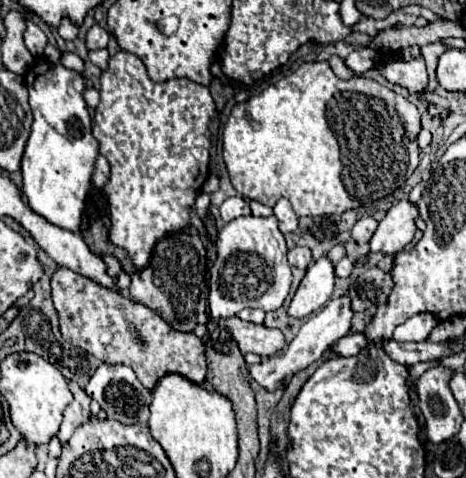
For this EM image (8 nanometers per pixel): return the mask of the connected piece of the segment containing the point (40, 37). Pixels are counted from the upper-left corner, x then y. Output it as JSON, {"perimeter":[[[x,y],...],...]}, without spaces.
{"perimeter":[[[25,19],[23,37],[25,37],[25,45],[31,51],[31,55],[33,57],[41,57],[45,45],[47,45],[47,35],[31,19]]]}

